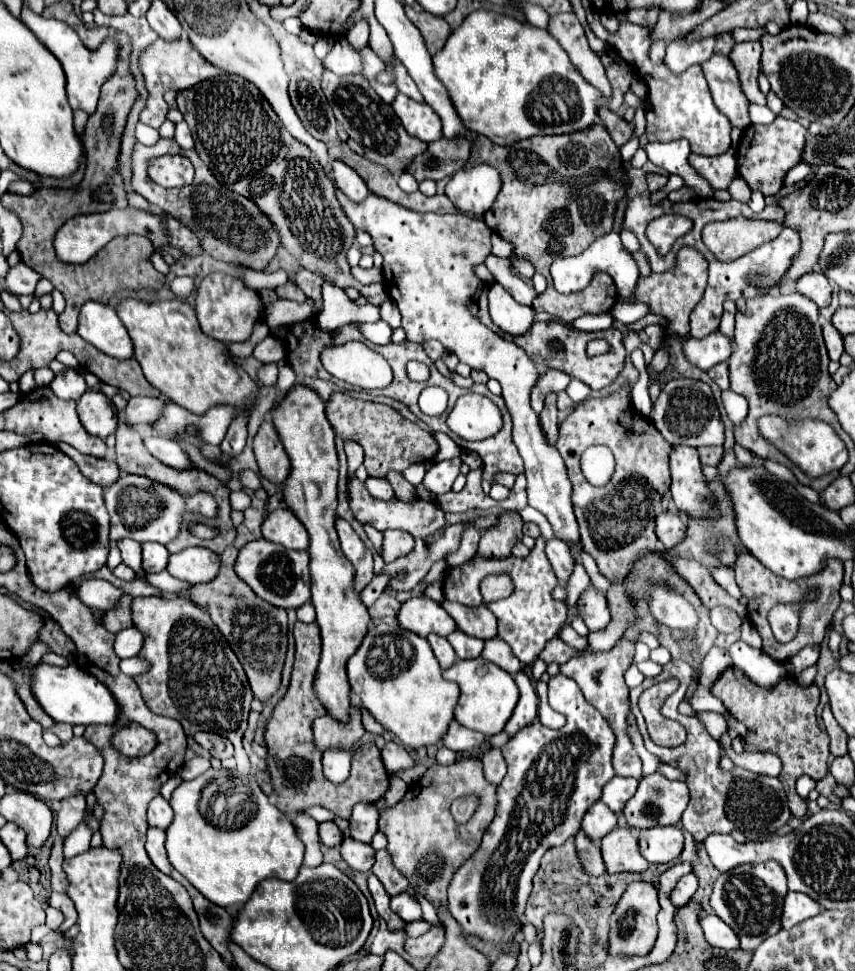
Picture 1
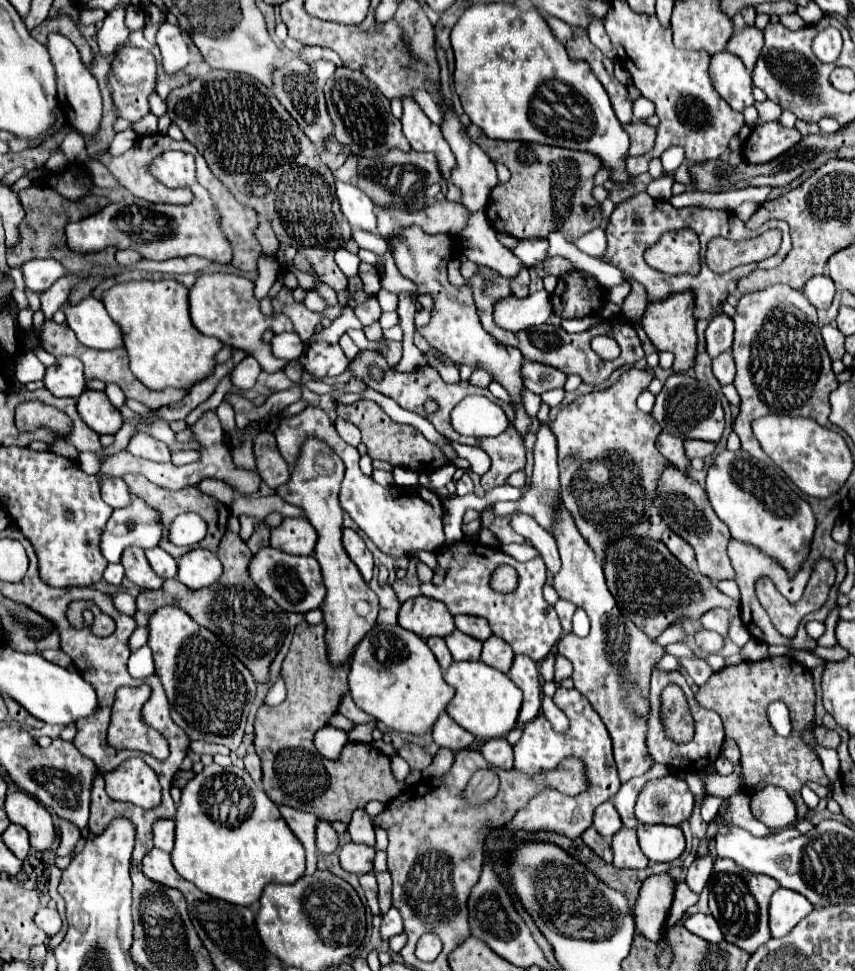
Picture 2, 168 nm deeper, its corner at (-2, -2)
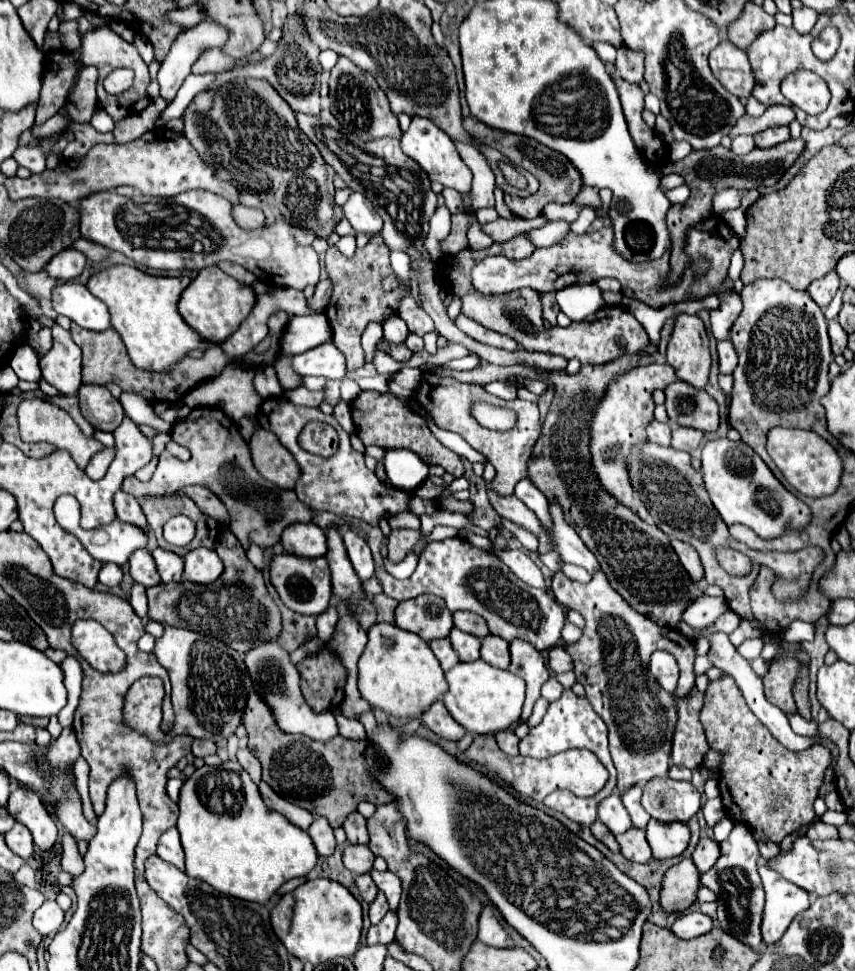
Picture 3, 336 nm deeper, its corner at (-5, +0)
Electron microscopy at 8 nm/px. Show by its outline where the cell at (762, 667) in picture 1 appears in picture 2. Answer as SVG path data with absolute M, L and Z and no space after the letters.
M737 616L737 618L733 618L731 620L731 626L729 626L729 638L739 646L739 648L743 648L745 646L745 634L747 634L747 628L745 628L745 624L743 624L743 620Z

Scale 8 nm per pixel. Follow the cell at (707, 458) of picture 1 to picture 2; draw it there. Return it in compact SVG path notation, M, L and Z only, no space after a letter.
M687 440L683 444L685 444L685 456L689 460L705 458L705 456L709 456L715 450L715 444L713 442L705 442L705 440Z

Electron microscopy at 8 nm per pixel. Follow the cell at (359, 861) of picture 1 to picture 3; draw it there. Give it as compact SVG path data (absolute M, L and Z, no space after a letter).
M350 844L346 850L344 850L344 866L352 872L352 874L366 874L372 870L372 864L374 864L374 854L368 846L356 846L356 844Z

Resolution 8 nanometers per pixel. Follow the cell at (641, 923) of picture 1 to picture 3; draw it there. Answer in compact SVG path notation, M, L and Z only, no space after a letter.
M684 858L668 872L662 880L660 890L660 908L664 914L682 912L696 902L696 890L700 888L700 872L694 866L692 858Z

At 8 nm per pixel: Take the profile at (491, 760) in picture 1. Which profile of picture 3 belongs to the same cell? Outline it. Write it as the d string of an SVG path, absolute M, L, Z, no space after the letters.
M504 730L504 732L498 732L496 734L496 742L498 742L498 748L508 754L508 756L516 756L518 754L518 738L512 730Z

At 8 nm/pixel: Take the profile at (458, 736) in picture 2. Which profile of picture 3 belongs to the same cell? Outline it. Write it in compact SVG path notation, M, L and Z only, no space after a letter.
M436 700L424 714L422 720L426 722L426 726L440 738L446 740L460 740L466 732L464 728L460 728L460 724L456 724L456 720L452 720L450 712L444 708L442 700Z

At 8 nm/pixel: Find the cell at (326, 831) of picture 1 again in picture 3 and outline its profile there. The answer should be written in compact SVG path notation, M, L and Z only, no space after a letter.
M318 816L312 822L308 834L320 856L332 856L332 852L336 850L336 838L334 838L334 832L332 832L332 826L328 824L328 820Z

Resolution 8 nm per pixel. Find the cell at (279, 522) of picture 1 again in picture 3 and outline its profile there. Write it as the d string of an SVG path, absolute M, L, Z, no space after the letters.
M312 522L288 526L282 532L280 542L288 554L302 556L302 558L318 558L324 556L328 550L326 532Z

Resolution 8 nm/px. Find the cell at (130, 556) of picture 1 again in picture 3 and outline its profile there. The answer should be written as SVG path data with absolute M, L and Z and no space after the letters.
M136 550L130 554L130 576L134 578L134 582L142 584L142 586L156 586L160 584L160 576L156 572L156 564L150 556L148 550Z

